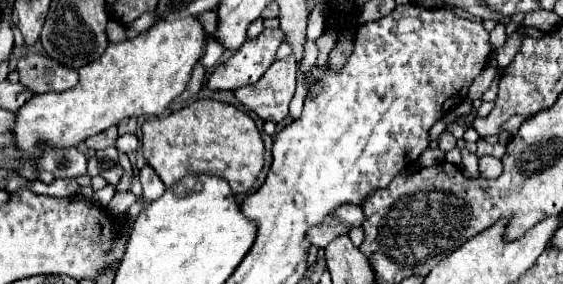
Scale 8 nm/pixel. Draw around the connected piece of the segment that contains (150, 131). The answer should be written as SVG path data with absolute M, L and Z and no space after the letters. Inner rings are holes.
M199 99L181 111L173 111L167 117L145 121L141 131L143 155L165 183L165 187L171 187L175 181L185 177L193 165L201 165L201 161L203 165L213 167L215 159L215 175L225 179L231 191L237 195L247 193L263 169L265 145L255 127L255 121L229 103Z

